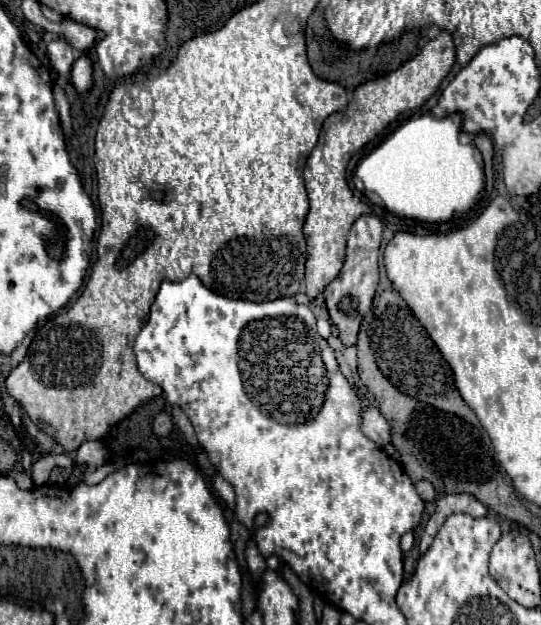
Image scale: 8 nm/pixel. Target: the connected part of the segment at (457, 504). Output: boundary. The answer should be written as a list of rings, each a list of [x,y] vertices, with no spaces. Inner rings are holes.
[[[446,494],[446,496],[442,496],[438,500],[436,512],[430,516],[430,520],[424,528],[424,534],[420,538],[420,554],[426,554],[426,550],[430,548],[436,532],[440,530],[440,526],[444,524],[444,520],[450,514],[470,514],[474,518],[482,518],[484,506],[474,496],[468,496],[468,494]]]

